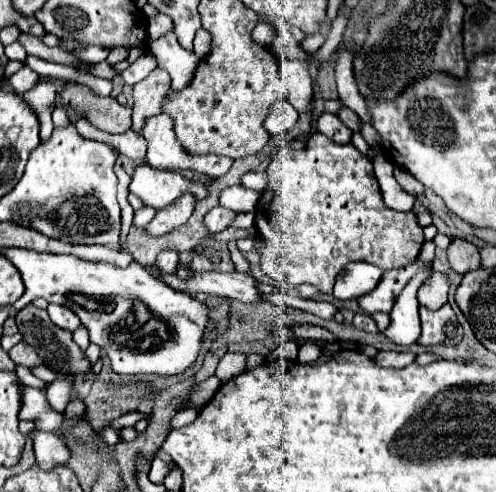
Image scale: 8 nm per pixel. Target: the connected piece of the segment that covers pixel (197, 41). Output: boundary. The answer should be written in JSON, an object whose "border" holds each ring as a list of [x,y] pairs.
{"border":[[[200,27],[196,31],[196,37],[194,37],[194,53],[202,59],[210,49],[210,33],[206,33],[204,28]]]}

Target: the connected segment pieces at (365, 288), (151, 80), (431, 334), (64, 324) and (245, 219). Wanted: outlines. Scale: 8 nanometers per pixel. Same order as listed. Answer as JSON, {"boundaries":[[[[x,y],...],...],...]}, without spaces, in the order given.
{"boundaries":[[[[364,261],[348,263],[336,279],[334,297],[336,299],[358,299],[360,295],[366,295],[368,291],[372,291],[382,279],[382,275],[384,275],[382,267],[368,265]]],[[[154,69],[146,79],[134,85],[132,97],[134,97],[134,113],[132,113],[132,131],[142,135],[144,123],[160,113],[162,99],[170,87],[170,75],[164,69]]],[[[450,303],[442,305],[436,311],[420,307],[420,321],[422,321],[422,335],[418,339],[420,345],[440,345],[440,343],[456,345],[462,341],[462,327]]],[[[48,305],[48,315],[50,315],[52,323],[56,323],[58,327],[62,327],[66,331],[74,331],[80,325],[80,319],[76,319],[74,311],[68,311],[68,307]]],[[[239,213],[232,223],[232,227],[239,229],[249,229],[254,226],[256,213]]]]}

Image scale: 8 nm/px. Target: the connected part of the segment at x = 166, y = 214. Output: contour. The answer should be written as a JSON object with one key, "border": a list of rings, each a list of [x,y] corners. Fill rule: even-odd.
{"border":[[[180,195],[180,199],[176,199],[172,205],[156,213],[156,217],[146,225],[146,231],[150,235],[164,235],[172,229],[178,229],[188,221],[196,203],[198,199],[194,195]]]}

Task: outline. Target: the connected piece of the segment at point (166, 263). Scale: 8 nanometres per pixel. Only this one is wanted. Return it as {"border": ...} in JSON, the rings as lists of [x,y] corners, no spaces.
{"border":[[[162,251],[156,259],[156,269],[164,271],[164,275],[172,275],[172,271],[176,271],[178,267],[178,253],[174,251]]]}

